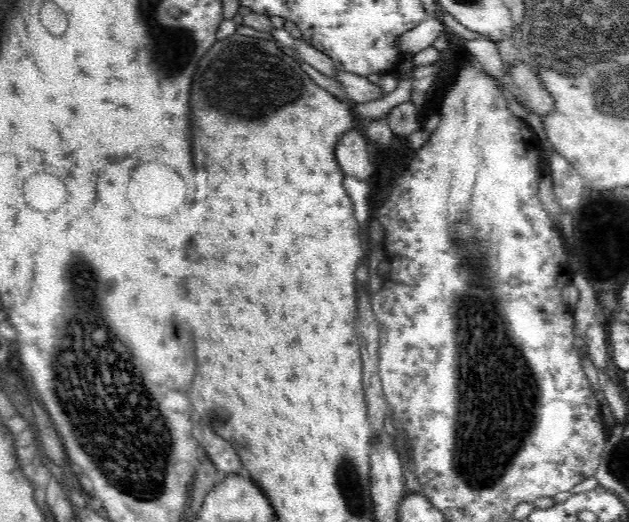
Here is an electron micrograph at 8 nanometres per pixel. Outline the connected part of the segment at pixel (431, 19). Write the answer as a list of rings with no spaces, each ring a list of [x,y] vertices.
[[[428,16],[423,19],[415,28],[404,32],[396,42],[396,47],[401,51],[401,54],[412,53],[418,54],[421,50],[425,50],[431,46],[435,39],[445,33],[447,30],[444,23],[438,16]]]

